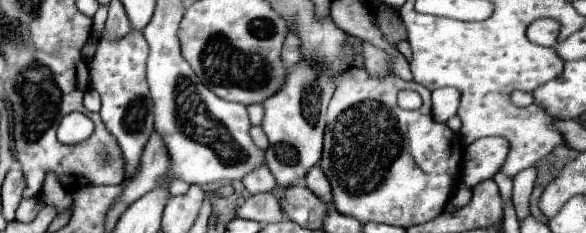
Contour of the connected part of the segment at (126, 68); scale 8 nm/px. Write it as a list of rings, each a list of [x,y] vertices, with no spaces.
[[[133,29],[121,41],[99,41],[93,60],[89,62],[89,85],[101,95],[101,119],[115,135],[125,157],[125,177],[135,171],[147,139],[153,133],[153,101],[145,81],[145,63],[149,45],[141,31]]]

